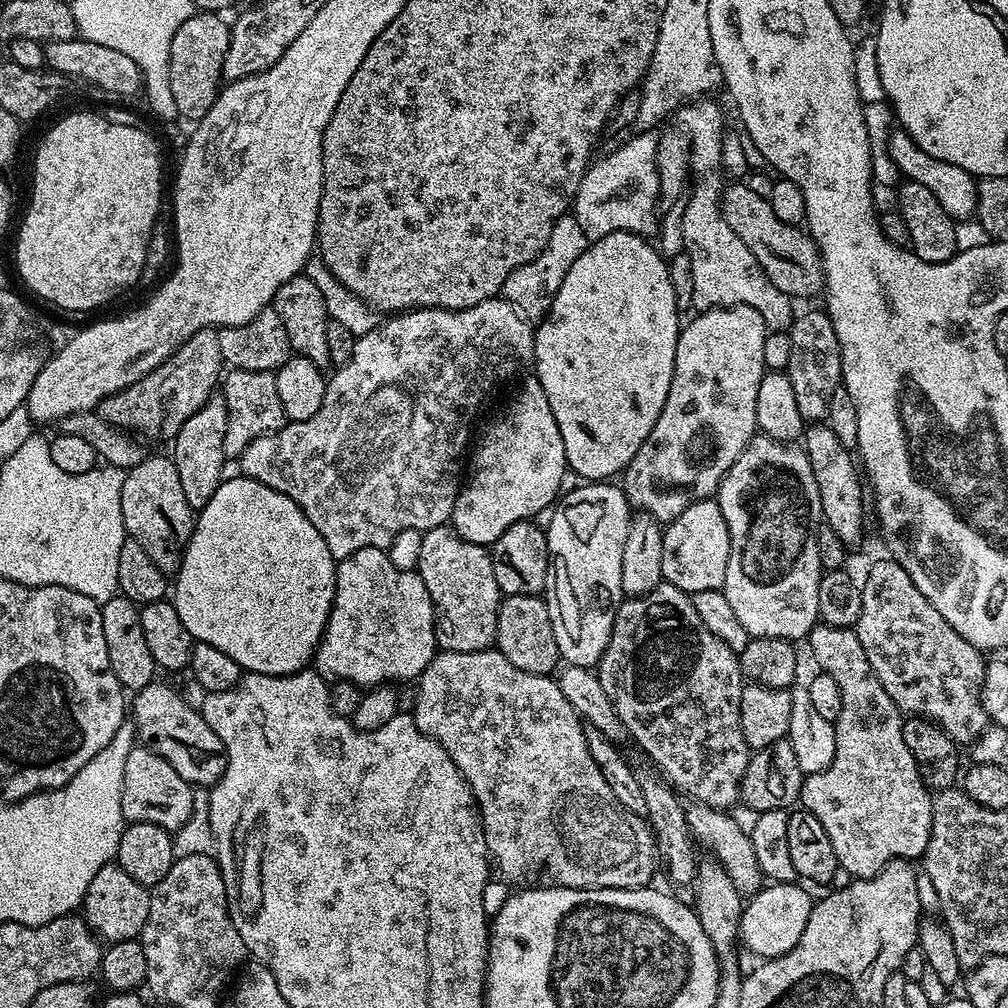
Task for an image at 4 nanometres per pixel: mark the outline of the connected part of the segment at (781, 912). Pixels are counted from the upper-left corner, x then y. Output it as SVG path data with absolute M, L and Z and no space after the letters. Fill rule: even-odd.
M800 882L786 884L769 883L760 891L751 893L752 900L742 908L742 944L752 952L757 952L760 958L784 956L802 938L802 930L806 930L806 922L810 918L810 910L814 896Z

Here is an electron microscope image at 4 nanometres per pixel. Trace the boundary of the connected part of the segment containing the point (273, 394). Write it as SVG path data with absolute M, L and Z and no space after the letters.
M231 369L223 377L222 395L228 407L228 425L224 443L225 457L238 458L246 450L246 446L254 442L254 438L262 438L266 434L277 432L286 423L282 410L282 398L278 398L278 382L275 372Z

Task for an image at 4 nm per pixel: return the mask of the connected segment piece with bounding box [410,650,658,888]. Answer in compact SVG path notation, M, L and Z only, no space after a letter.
M437 651L436 657L426 666L426 670L418 678L416 688L416 705L410 709L412 721L434 742L438 742L450 754L454 766L462 774L464 781L472 787L476 806L480 809L480 821L484 824L486 846L491 863L508 880L524 880L528 876L528 868L536 868L541 864L548 871L553 885L561 888L642 888L653 883L652 875L658 872L656 839L648 827L644 816L636 816L622 807L618 798L614 798L614 790L606 786L606 778L602 778L602 770L590 758L590 750L584 737L585 725L580 716L566 702L566 694L562 694L559 683L552 676L526 674L526 670L518 670L501 652L446 652Z

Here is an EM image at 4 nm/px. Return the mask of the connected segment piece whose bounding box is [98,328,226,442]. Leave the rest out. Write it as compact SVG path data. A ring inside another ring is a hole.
M200 328L186 343L178 346L176 353L166 358L166 362L150 370L150 374L107 396L100 404L98 415L107 424L129 434L139 434L145 441L171 441L178 430L182 430L182 422L186 422L186 418L190 418L190 414L194 414L194 410L198 410L217 391L225 368L222 350L218 350L217 329Z

